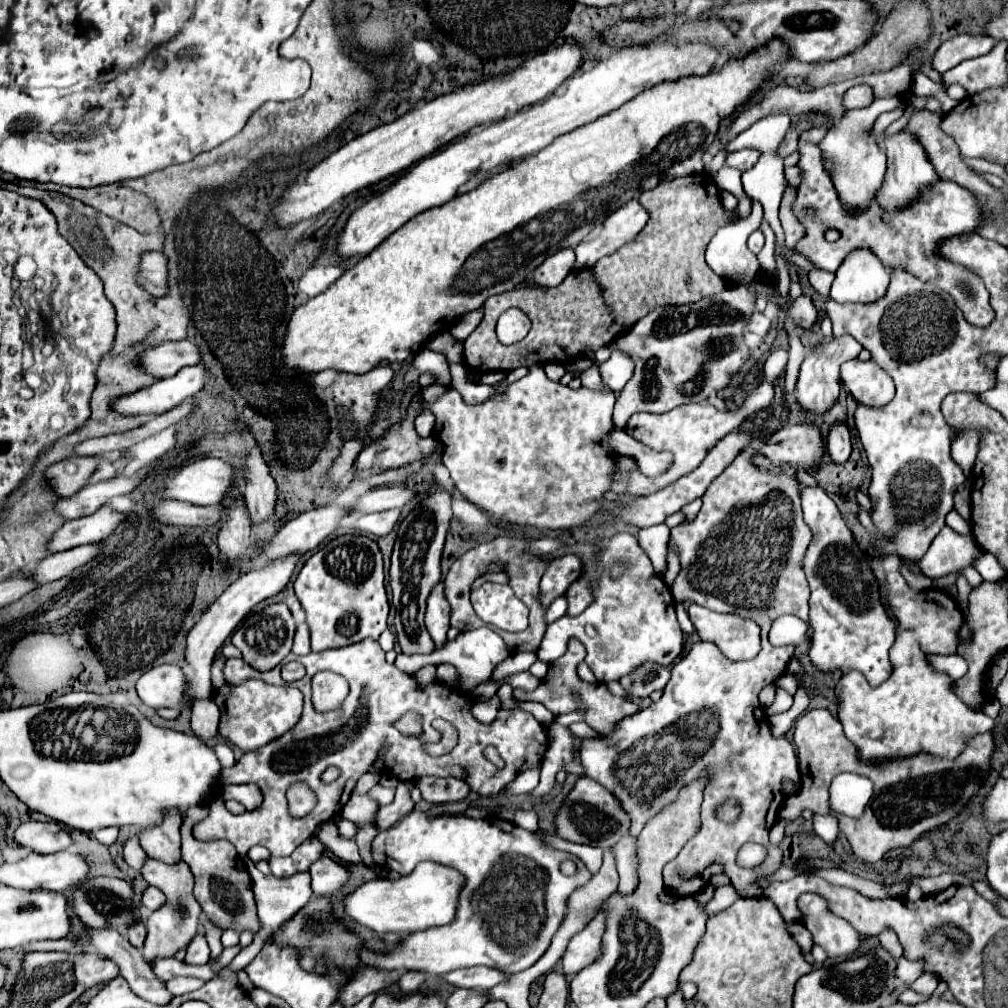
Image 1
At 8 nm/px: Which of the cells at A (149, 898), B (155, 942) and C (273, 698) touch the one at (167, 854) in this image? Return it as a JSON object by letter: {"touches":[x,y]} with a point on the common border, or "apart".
{"A":"apart","B":{"touches":[162,860]},"C":"apart"}

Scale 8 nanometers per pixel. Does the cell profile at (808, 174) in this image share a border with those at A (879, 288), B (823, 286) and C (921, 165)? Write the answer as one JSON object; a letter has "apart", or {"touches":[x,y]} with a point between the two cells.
{"A":{"touches":[868,249]},"B":{"touches":[824,270]},"C":{"touches":[907,203]}}

